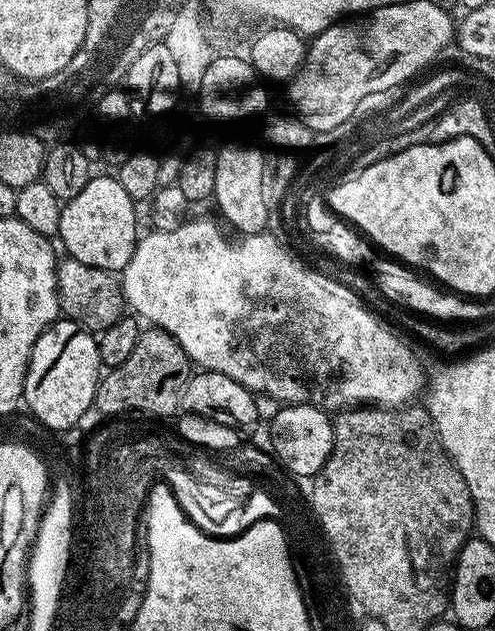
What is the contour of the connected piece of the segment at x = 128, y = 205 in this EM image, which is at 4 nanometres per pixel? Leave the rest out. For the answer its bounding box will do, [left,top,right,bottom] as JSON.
[58,175,137,271]

